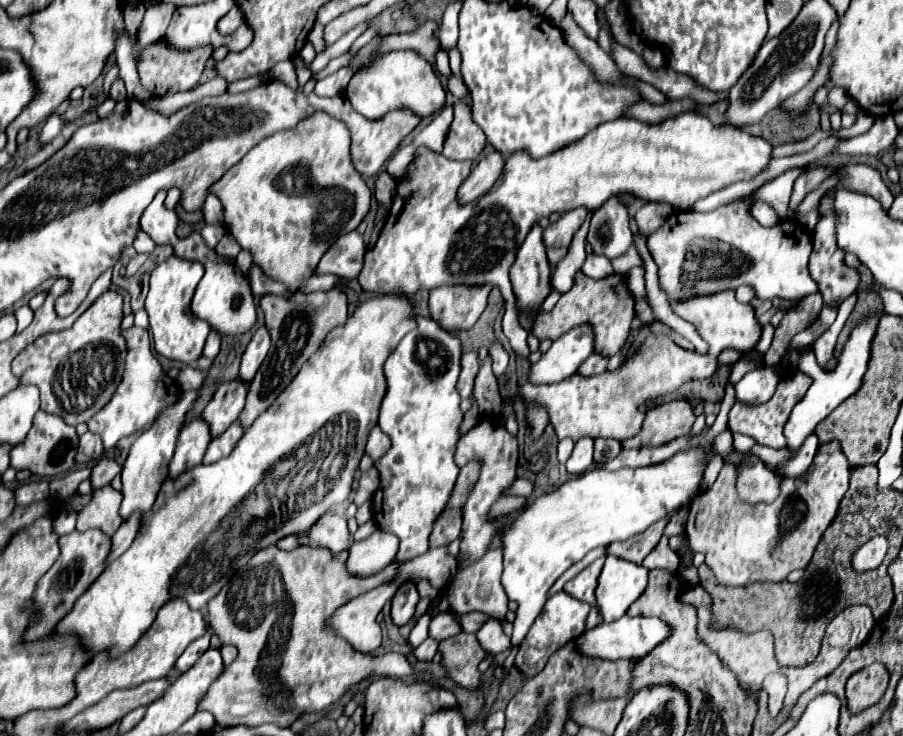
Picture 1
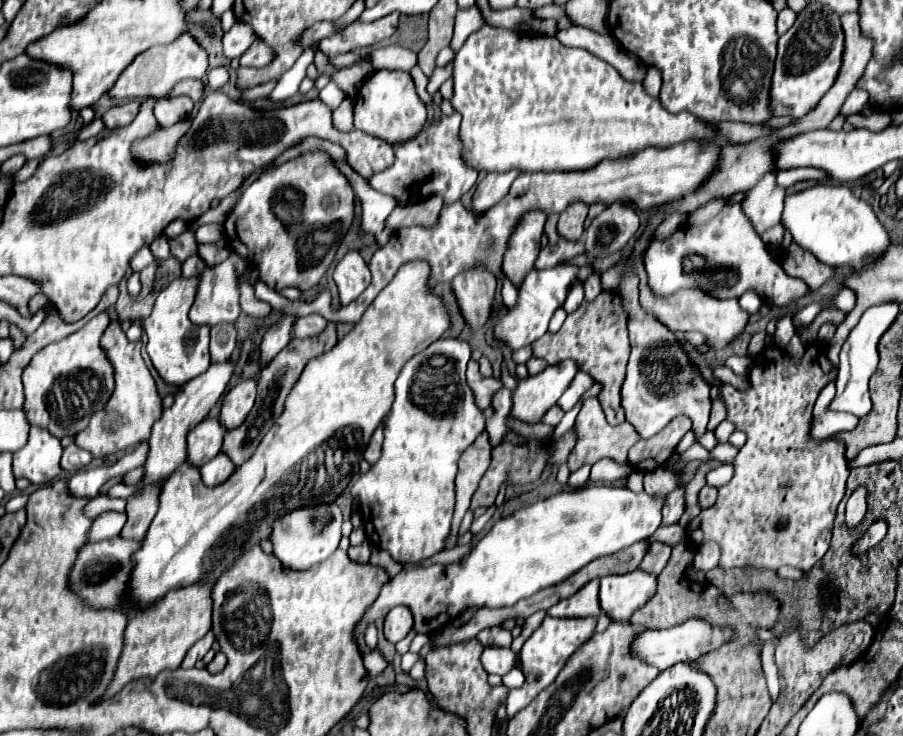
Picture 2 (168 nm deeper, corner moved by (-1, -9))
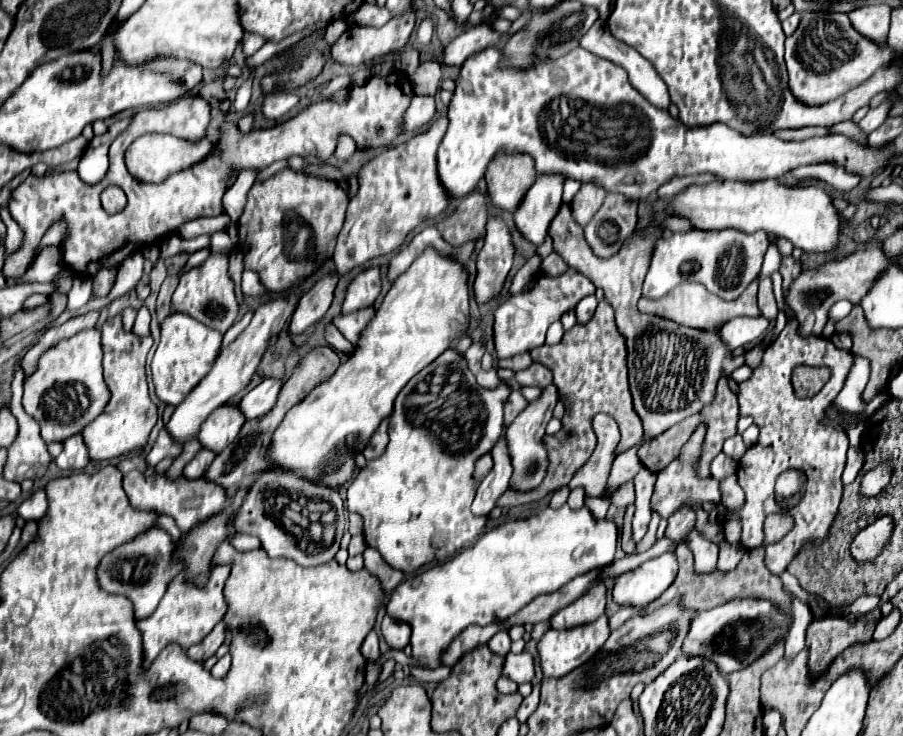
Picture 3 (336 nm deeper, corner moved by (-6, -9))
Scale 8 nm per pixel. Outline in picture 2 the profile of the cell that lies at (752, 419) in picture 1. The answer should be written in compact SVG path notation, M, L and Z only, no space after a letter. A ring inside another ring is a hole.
M822 343L806 345L806 351L800 359L792 357L786 349L768 345L762 349L762 353L758 353L752 359L746 391L738 391L728 383L722 385L720 391L728 407L728 421L732 421L736 429L744 431L748 435L748 441L736 455L732 481L720 487L716 503L698 515L700 529L698 529L698 519L686 527L694 545L700 545L706 539L714 539L720 543L722 569L750 565L750 567L768 567L776 571L782 565L792 565L806 573L828 551L836 507L844 497L846 479L848 479L848 463L844 457L846 447L840 439L810 437L810 421L812 421L812 407L816 403L818 393L834 379L836 379L836 367L828 359L826 347ZM782 517L788 517L788 527L780 531L776 529L776 523Z

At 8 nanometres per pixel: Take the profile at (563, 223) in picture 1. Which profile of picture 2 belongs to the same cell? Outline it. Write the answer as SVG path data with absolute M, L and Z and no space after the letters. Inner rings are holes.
M572 203L570 207L566 207L560 213L560 221L558 221L560 235L564 235L566 239L578 241L584 233L586 215L588 215L588 205L586 203Z

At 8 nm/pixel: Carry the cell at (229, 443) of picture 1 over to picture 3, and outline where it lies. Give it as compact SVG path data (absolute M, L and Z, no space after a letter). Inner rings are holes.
M131 471L129 475L123 477L123 487L133 507L139 507L139 511L159 511L159 515L162 516L156 519L155 526L165 529L174 541L181 537L181 531L189 531L195 523L215 515L217 511L225 509L225 505L231 503L227 491L223 487L217 487L217 483L207 481L205 477L195 481L189 481L185 477L179 477L177 481L167 481L165 475L155 475L155 473L145 475L141 471Z

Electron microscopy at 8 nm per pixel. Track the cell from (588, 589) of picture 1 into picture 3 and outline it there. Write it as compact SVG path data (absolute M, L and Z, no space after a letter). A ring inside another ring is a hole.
M605 583L593 585L575 603L571 603L565 609L561 609L559 613L555 613L551 617L551 627L553 629L569 629L569 627L577 627L577 625L599 619L605 613L605 595L607 595Z

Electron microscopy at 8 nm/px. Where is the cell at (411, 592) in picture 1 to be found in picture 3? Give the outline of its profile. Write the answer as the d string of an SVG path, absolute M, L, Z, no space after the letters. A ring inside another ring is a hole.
M385 615L383 623L381 623L381 633L391 649L405 649L409 645L411 627L407 627L407 623L403 623L403 621L397 621L397 619L391 619L389 615Z

